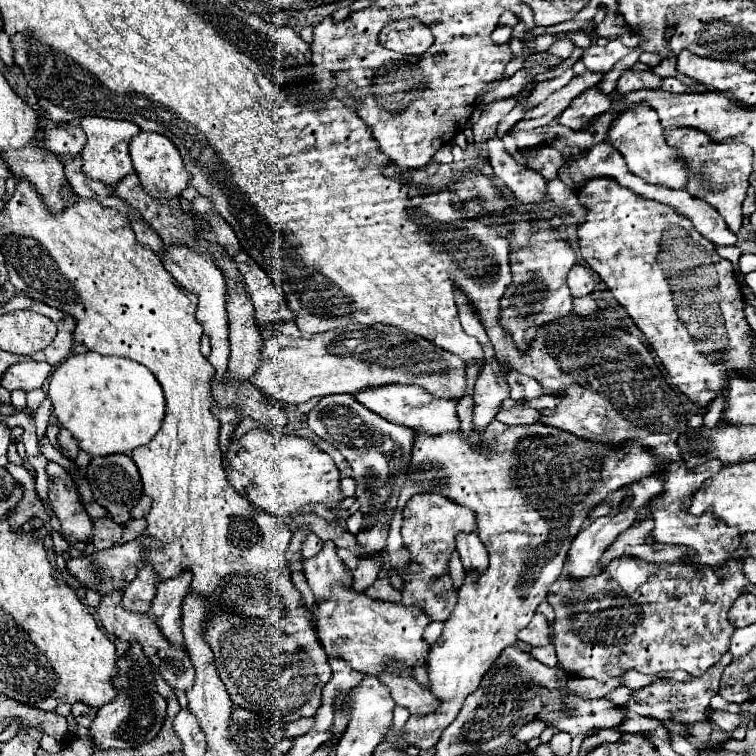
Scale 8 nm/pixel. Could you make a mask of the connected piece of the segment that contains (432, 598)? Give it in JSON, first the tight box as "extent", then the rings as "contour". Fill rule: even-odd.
{"extent":[397,492,477,622],"contour":[[[429,492],[429,494],[415,494],[405,510],[403,510],[403,544],[409,550],[409,562],[419,564],[419,572],[411,574],[405,568],[397,570],[397,576],[403,580],[407,594],[403,596],[403,604],[419,606],[431,620],[445,622],[449,612],[457,604],[457,586],[451,580],[449,574],[449,558],[455,550],[455,536],[459,532],[475,532],[477,530],[477,518],[475,512],[469,508],[453,504],[451,500],[445,500],[441,494]]]}

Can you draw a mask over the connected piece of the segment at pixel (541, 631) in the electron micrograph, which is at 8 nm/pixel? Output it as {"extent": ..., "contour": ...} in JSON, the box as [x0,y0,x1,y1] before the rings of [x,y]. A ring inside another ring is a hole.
{"extent":[519,614,549,646],"contour":[[[535,614],[533,620],[529,622],[529,626],[519,632],[519,640],[529,642],[531,646],[545,646],[545,644],[549,644],[549,624],[547,624],[545,616]]]}

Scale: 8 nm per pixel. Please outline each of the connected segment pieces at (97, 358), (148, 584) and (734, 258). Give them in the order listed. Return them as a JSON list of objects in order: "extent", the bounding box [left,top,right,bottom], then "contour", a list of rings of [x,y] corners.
[{"extent":[47,352,165,456],"contour":[[[85,352],[85,354],[77,354],[77,356],[69,356],[63,364],[59,364],[59,368],[51,374],[49,378],[49,388],[47,388],[47,394],[49,398],[53,400],[53,410],[55,410],[55,416],[59,420],[59,424],[63,428],[67,428],[75,440],[79,440],[79,448],[91,456],[109,456],[109,454],[131,454],[135,448],[139,446],[145,446],[147,442],[151,442],[155,438],[155,434],[159,432],[161,428],[161,422],[163,422],[163,416],[165,416],[165,396],[163,396],[163,390],[157,382],[157,378],[139,362],[133,362],[129,358],[117,358],[117,356],[103,356],[103,354],[97,354],[97,352]]]},{"extent":[123,566,155,612],"contour":[[[145,566],[139,570],[137,578],[123,592],[123,608],[129,612],[147,612],[155,596],[155,576],[153,568]]]},{"extent":[717,246,743,280],"contour":[[[725,246],[725,248],[717,248],[717,254],[719,256],[723,256],[723,258],[727,258],[727,260],[731,260],[731,264],[735,266],[735,274],[743,280],[743,272],[739,270],[739,258],[741,258],[741,250],[737,248],[737,246]]]}]

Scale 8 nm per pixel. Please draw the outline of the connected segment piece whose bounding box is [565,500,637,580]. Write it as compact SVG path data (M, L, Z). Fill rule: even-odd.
M629 500L621 504L619 512L611 518L597 518L593 524L581 528L575 536L569 556L567 556L567 570L565 574L571 580L583 580L587 576L597 576L603 572L601 556L605 548L609 548L615 538L627 530L637 520L637 510L629 508Z

